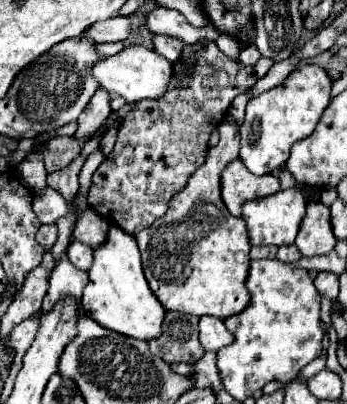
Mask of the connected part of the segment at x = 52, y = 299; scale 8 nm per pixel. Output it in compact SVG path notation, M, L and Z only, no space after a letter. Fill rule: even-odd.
M61 258L61 262L57 264L57 270L53 270L51 278L49 278L49 290L47 296L43 300L43 312L51 312L57 302L65 300L67 296L77 298L77 302L81 300L81 292L87 286L89 278L87 272L77 270L73 264L67 262L67 258Z

